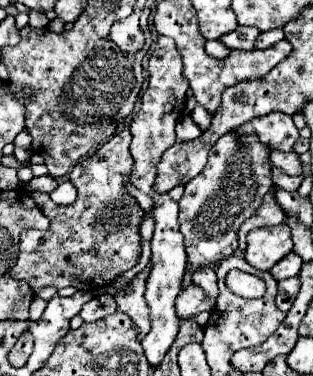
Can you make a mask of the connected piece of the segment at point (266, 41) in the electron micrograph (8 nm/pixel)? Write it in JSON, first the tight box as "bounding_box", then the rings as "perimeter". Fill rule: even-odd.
{"bounding_box":[256,28,284,48],"perimeter":[[[274,28],[274,30],[268,30],[264,34],[260,34],[258,42],[256,42],[256,48],[268,48],[276,42],[280,42],[284,38],[284,30],[282,28]]]}

